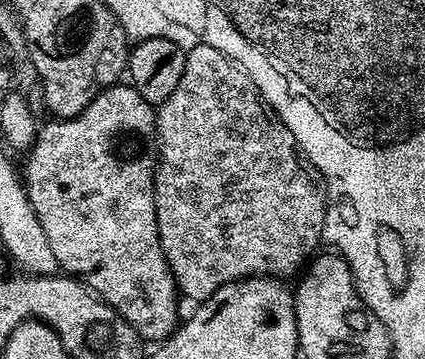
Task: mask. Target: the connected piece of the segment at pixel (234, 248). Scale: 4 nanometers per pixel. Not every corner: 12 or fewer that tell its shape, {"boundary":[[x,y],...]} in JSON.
{"boundary":[[188,48],[155,217],[192,301],[289,277],[327,192],[255,81]]}

